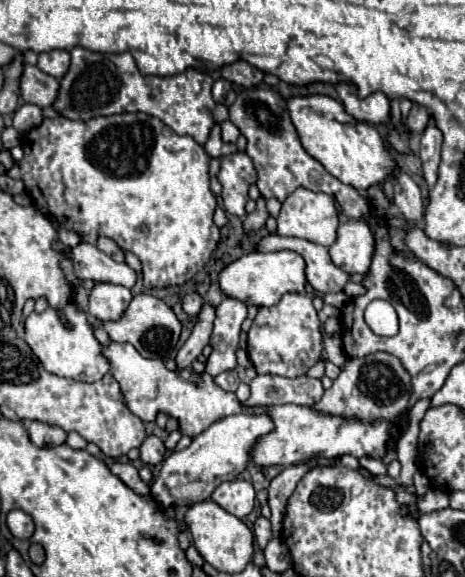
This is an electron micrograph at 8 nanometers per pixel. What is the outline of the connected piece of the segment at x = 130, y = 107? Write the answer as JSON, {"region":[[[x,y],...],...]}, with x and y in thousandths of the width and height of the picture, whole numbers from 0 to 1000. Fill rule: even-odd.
{"region":[[[159,81],[155,109],[146,127],[129,137],[129,154],[116,175],[125,199],[155,210],[189,210],[215,199],[245,196],[288,196],[310,192],[327,203],[348,206],[383,234],[409,234],[417,244],[439,251],[456,224],[456,192],[465,185],[456,172],[456,133],[439,123],[409,120],[370,133],[310,133],[288,114],[280,92],[202,92],[176,81]]]}

